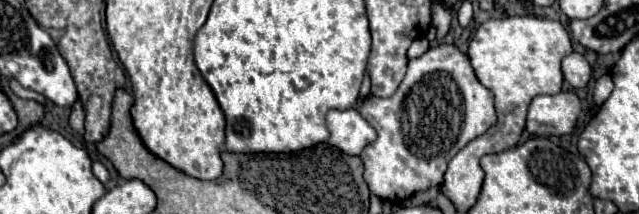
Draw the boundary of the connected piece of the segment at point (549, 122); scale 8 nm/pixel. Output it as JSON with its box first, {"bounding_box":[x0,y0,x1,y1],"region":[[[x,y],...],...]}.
{"bounding_box":[527,90,581,136],"region":[[[561,90],[553,96],[535,96],[529,104],[527,132],[537,136],[569,134],[581,114],[581,100],[575,92]]]}

